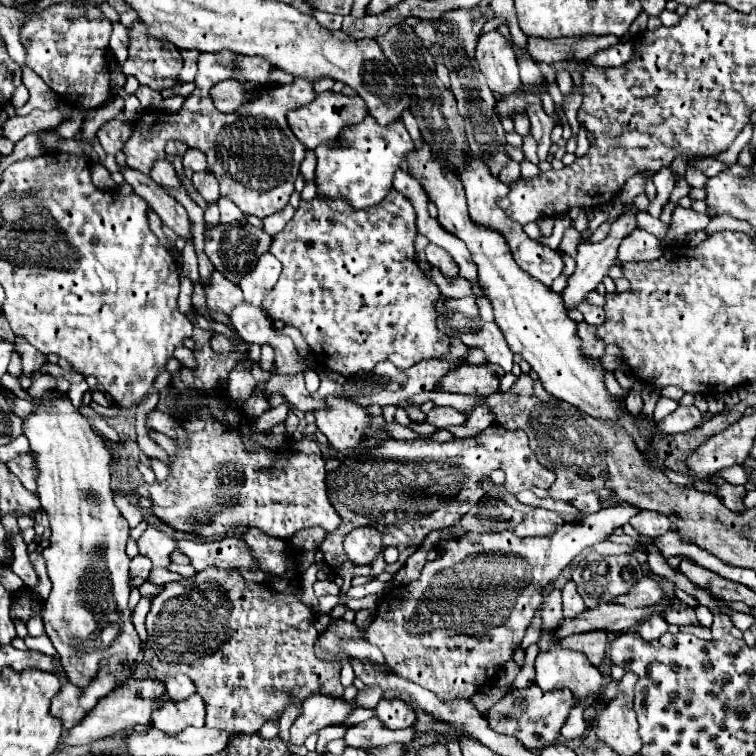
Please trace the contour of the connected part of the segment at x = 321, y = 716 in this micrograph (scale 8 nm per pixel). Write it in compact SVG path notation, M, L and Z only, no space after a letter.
M326 694L310 696L302 704L302 714L294 720L290 728L290 742L298 746L304 744L304 740L320 728L340 724L350 714L350 710L352 706L346 704L344 698L334 698Z

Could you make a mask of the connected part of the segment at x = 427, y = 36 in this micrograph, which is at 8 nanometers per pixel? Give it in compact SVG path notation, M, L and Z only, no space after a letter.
M424 20L424 22L416 24L414 30L416 30L416 34L418 34L422 40L428 40L428 42L432 42L432 44L438 42L438 32L436 32L436 28L432 26L432 22L426 22L426 20Z

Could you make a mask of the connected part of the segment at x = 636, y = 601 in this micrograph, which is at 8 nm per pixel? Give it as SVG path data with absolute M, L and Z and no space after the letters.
M644 576L628 594L620 596L616 602L628 608L650 608L660 602L666 604L666 592L660 588L658 580L654 580L652 576Z

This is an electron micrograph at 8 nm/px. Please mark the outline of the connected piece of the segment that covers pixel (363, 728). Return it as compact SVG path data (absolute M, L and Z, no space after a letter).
M370 718L366 722L360 722L356 726L346 728L344 734L344 742L346 746L352 748L360 748L360 750L370 750L376 746L386 746L386 744L402 744L402 742L410 742L414 738L416 730L414 728L404 728L400 732L392 732L388 728L384 728L378 720Z

